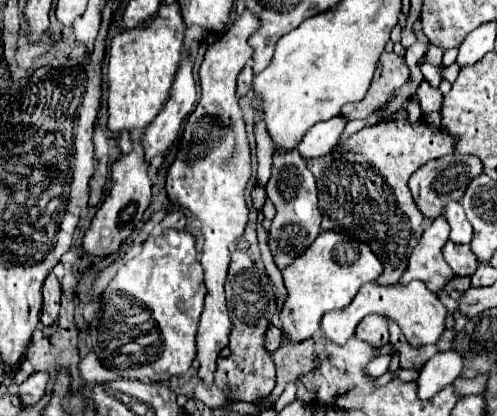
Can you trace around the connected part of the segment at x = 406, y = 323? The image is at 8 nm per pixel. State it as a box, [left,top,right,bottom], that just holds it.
[319,280,447,346]

